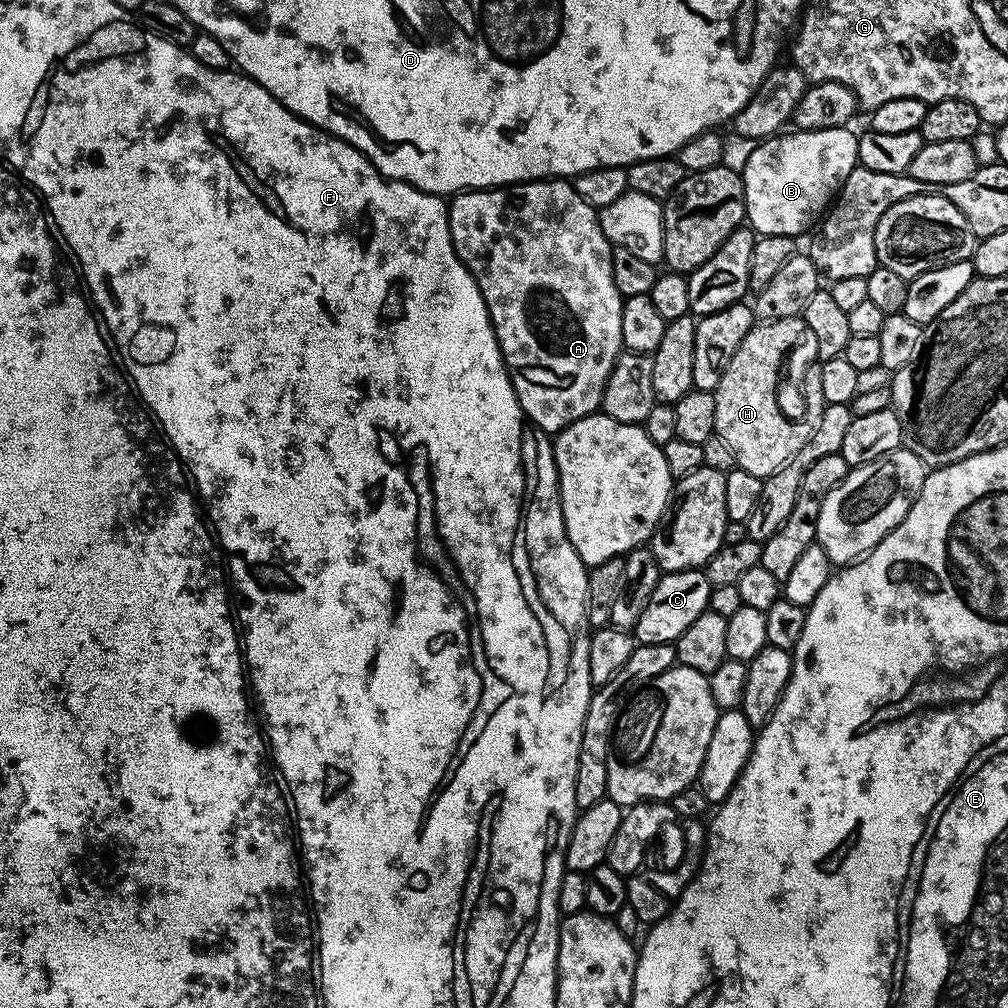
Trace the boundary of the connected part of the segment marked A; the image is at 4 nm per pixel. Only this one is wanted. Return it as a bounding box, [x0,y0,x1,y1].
[447,178,625,434]

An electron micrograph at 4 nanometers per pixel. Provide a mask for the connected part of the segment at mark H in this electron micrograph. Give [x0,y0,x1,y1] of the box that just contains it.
[714,316,809,478]

